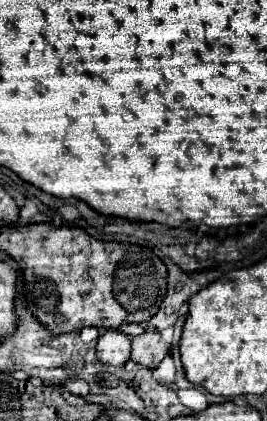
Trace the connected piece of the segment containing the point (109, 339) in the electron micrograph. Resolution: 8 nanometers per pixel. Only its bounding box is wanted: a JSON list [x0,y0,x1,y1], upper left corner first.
[96,329,130,365]

